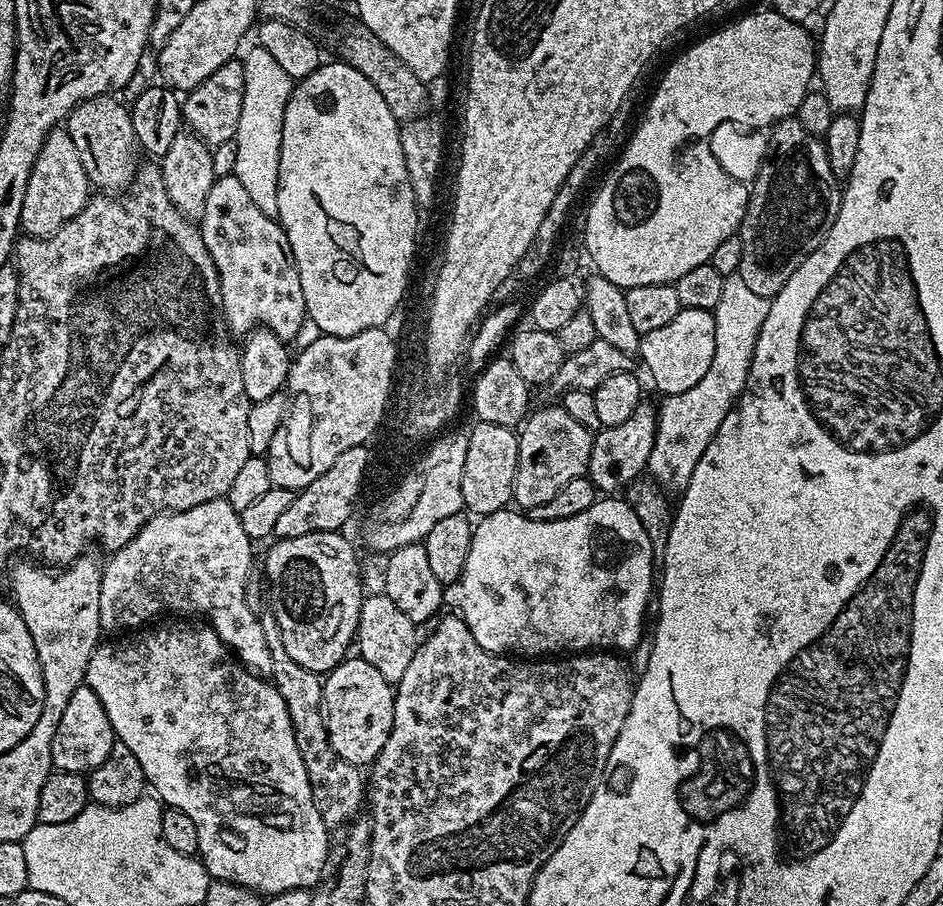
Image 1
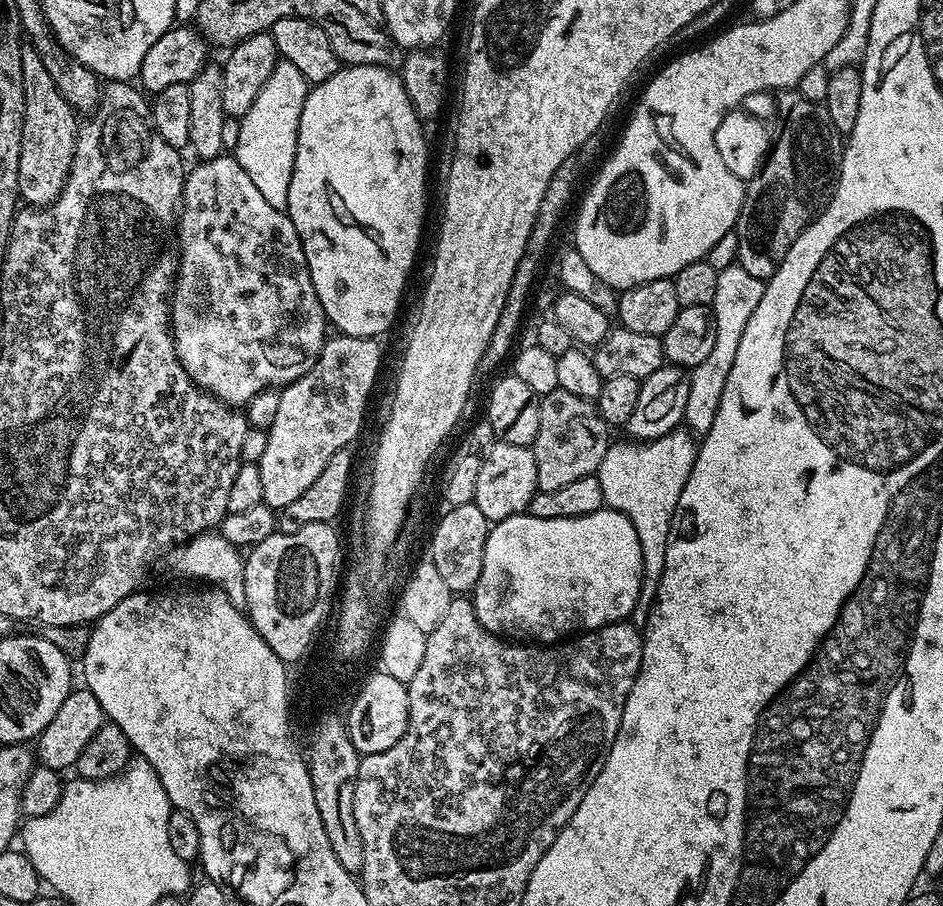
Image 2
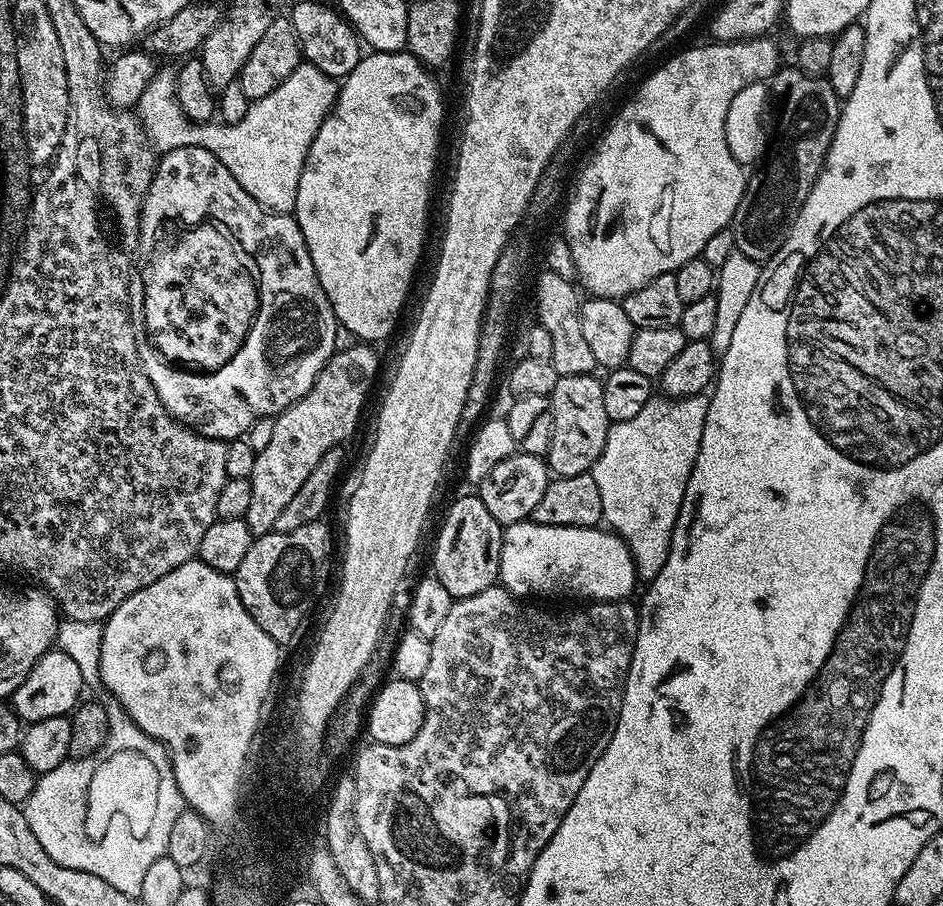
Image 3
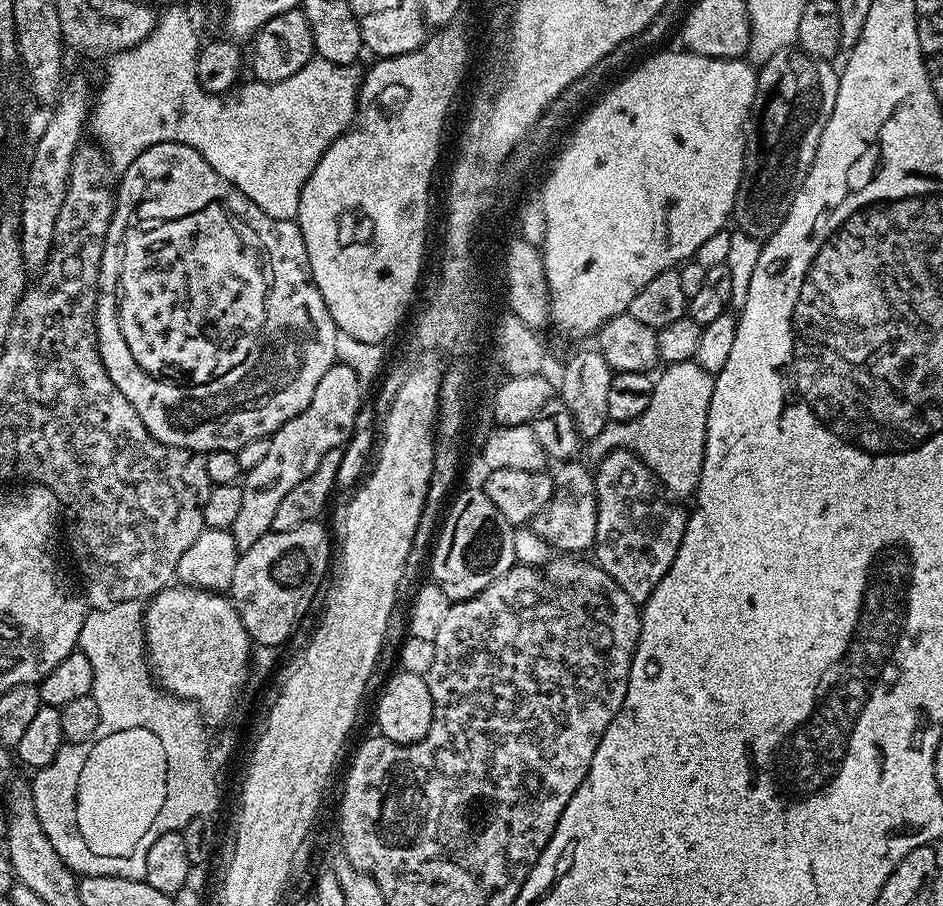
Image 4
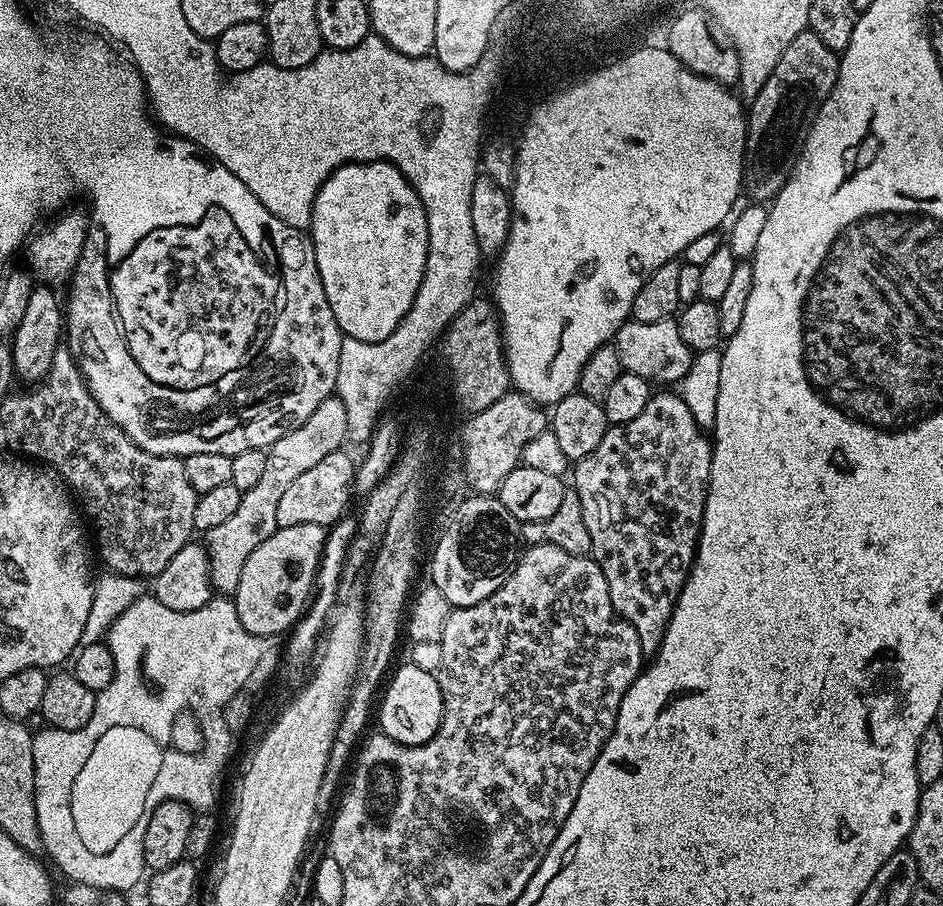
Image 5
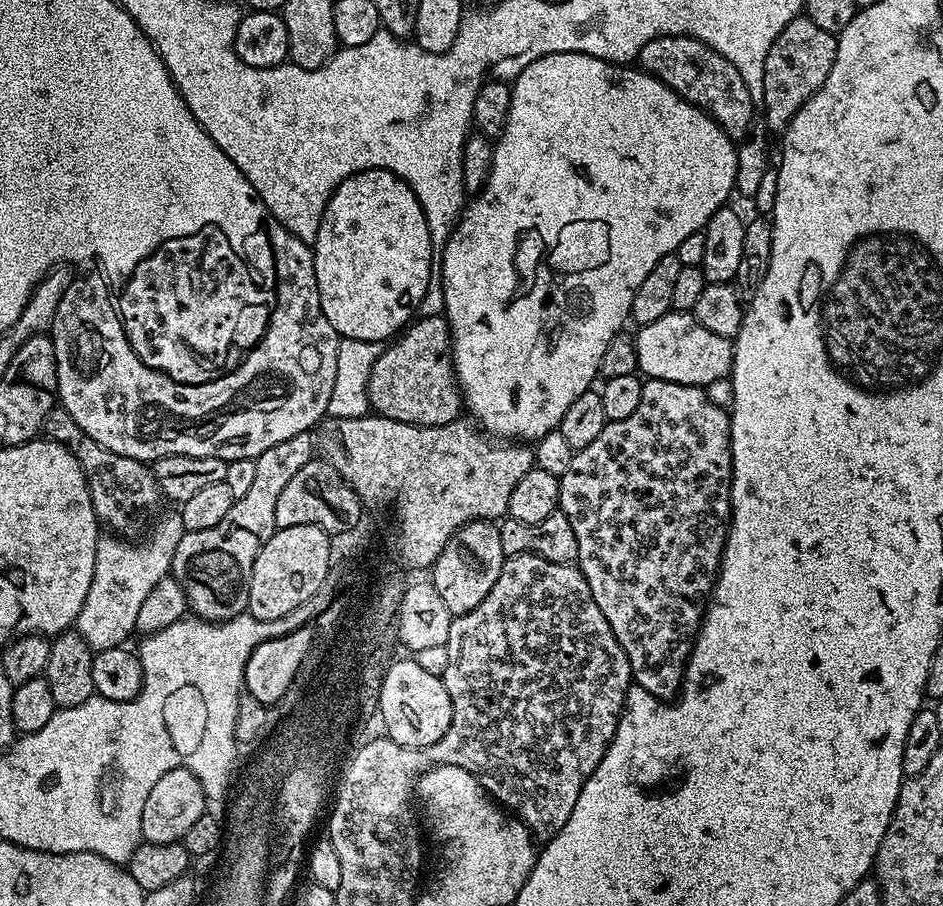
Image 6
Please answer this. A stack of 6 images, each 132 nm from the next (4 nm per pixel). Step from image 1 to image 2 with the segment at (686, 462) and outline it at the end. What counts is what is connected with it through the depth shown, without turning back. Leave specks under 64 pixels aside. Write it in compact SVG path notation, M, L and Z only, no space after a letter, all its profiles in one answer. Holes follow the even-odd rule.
M738 262L718 274L718 287L714 293L714 302L710 305L714 322L718 326L718 334L706 362L702 362L690 372L690 395L686 398L683 423L693 433L703 434L710 430L710 426L714 426L714 414L718 414L722 390L726 387L726 376L730 374L730 366L734 366L738 342L742 342L742 330L746 330L750 314L754 314L758 302L762 302L764 286L765 281L754 278L754 274L746 274L746 270L742 270Z

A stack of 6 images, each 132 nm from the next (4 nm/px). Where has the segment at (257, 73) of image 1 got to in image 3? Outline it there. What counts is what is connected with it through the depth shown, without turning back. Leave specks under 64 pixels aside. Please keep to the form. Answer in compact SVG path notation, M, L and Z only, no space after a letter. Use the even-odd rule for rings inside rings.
M301 62L278 90L270 90L266 98L251 101L241 120L233 124L193 122L176 97L176 72L160 70L150 86L142 90L138 115L151 147L161 153L191 144L210 150L210 154L238 178L242 190L250 193L263 208L292 214L296 210L298 178L302 178L306 154L322 122L332 115L336 97L333 77L314 64Z

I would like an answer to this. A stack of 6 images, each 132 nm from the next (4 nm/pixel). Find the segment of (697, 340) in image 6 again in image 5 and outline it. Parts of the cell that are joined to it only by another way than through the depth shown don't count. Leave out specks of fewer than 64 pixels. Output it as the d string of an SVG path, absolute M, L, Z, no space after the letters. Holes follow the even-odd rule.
M629 318L616 331L614 343L618 350L621 369L630 374L638 374L638 378L646 378L656 386L679 385L680 380L690 370L694 357L692 348L686 346L675 319L638 322Z

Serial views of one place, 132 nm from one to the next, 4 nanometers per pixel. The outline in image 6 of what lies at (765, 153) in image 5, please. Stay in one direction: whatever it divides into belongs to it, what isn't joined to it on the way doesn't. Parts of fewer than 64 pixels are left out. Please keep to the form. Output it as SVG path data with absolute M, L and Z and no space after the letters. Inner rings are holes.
M806 14L795 16L790 26L778 34L774 46L770 46L770 54L766 54L766 82L762 101L764 120L770 131L783 133L796 111L823 86L834 66L837 43L833 33L822 30L822 26L815 24Z

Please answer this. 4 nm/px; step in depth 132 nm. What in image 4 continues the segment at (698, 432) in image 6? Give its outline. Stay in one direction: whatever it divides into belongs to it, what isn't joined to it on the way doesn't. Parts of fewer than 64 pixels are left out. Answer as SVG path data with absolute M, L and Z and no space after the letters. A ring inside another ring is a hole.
M610 451L594 468L594 491L598 506L594 560L603 572L610 574L610 578L614 578L614 582L618 582L618 586L622 586L622 590L626 590L626 594L630 594L630 598L637 602L648 600L654 586L658 586L658 582L662 582L670 570L678 554L682 534L688 525L688 512L680 509L679 503L667 504L658 493L652 492L652 484L654 485L654 475L651 469L634 452Z

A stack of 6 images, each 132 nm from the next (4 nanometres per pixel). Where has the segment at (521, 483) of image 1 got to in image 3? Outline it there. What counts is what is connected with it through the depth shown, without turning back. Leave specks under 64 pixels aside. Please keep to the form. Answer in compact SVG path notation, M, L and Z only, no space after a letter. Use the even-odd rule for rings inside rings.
M596 374L560 376L550 393L552 437L546 453L546 463L556 476L573 476L591 472L606 444L610 425L606 406L602 403L604 385Z

